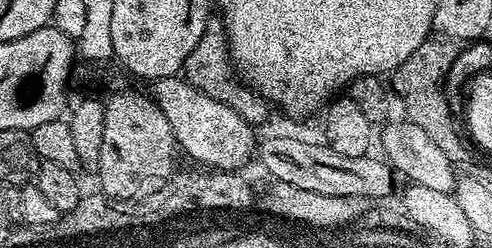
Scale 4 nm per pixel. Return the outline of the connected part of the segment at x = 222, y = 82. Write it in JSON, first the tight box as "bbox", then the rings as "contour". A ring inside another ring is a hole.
{"bbox":[182,18,269,126],"contour":[[[210,18],[206,22],[202,38],[198,38],[198,46],[194,46],[194,50],[190,50],[190,58],[186,58],[182,75],[195,88],[210,94],[210,98],[218,98],[218,102],[226,102],[226,106],[238,110],[238,114],[242,114],[242,118],[246,118],[246,122],[254,126],[260,126],[260,123],[268,116],[269,101],[249,88],[236,75],[236,69],[232,66],[232,54],[228,47],[228,34],[224,31],[223,19]]]}

